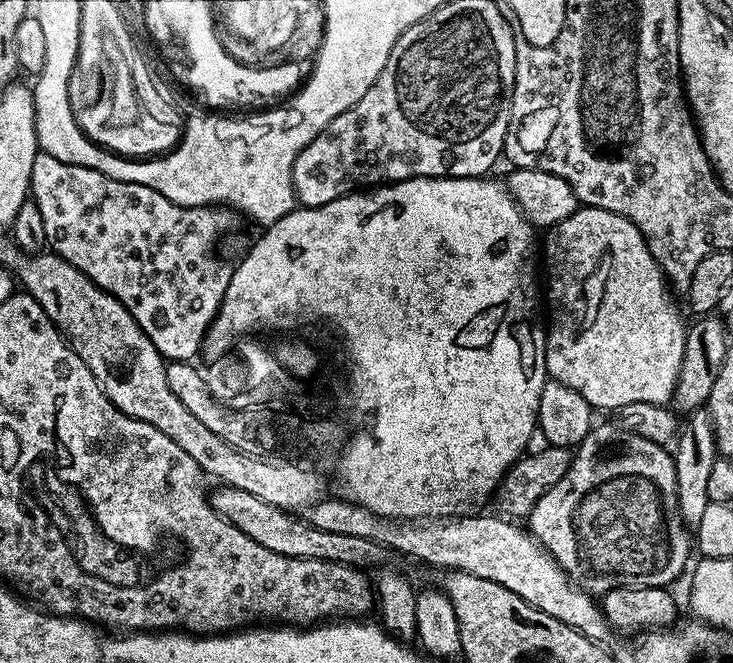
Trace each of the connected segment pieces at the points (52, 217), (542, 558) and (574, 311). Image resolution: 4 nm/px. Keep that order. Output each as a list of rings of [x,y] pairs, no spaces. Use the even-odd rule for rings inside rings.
[[[43,150],[37,151],[34,158],[30,194],[42,210],[47,247],[118,298],[134,314],[138,326],[146,330],[165,361],[195,361],[200,347],[206,344],[226,286],[230,286],[233,265],[216,257],[216,243],[235,226],[237,213],[227,206],[178,206],[150,186],[115,180],[98,170],[62,162]]]
[[[334,496],[334,498],[328,500],[328,498],[322,498],[318,503],[315,503],[313,507],[306,507],[301,509],[300,517],[304,520],[307,524],[314,526],[318,530],[325,530],[326,533],[332,534],[347,534],[350,537],[360,537],[366,538],[367,540],[374,541],[376,544],[381,544],[384,547],[393,550],[395,552],[402,552],[404,554],[410,554],[414,558],[418,558],[432,566],[440,567],[440,570],[451,570],[457,572],[464,572],[474,574],[475,577],[480,578],[487,578],[492,582],[498,582],[500,586],[505,586],[506,589],[510,590],[514,594],[518,594],[520,598],[522,598],[526,602],[530,602],[532,606],[536,609],[542,610],[544,614],[550,615],[552,618],[558,619],[560,622],[565,622],[566,626],[570,626],[574,630],[578,630],[582,633],[583,636],[586,638],[590,638],[591,640],[595,640],[597,642],[603,641],[603,636],[610,632],[610,625],[608,619],[604,617],[604,609],[601,607],[599,603],[594,599],[592,593],[584,591],[583,588],[580,587],[579,584],[576,583],[574,580],[570,580],[568,575],[560,568],[560,564],[557,563],[555,559],[547,551],[544,550],[543,547],[533,537],[531,533],[528,532],[527,529],[524,529],[521,525],[520,527],[514,525],[513,521],[509,519],[500,517],[499,515],[496,516],[476,516],[480,514],[466,514],[462,517],[455,518],[455,517],[428,517],[426,519],[416,519],[416,520],[409,520],[409,521],[401,521],[401,520],[392,520],[388,516],[380,516],[374,514],[373,511],[368,510],[365,507],[360,507],[357,504],[352,504],[343,498],[339,498]]]
[[[580,206],[570,218],[547,229],[545,236],[542,268],[548,271],[548,312],[552,315],[552,329],[547,329],[544,342],[549,377],[578,390],[594,410],[623,410],[630,402],[667,405],[682,370],[688,328],[638,226],[610,210]]]

